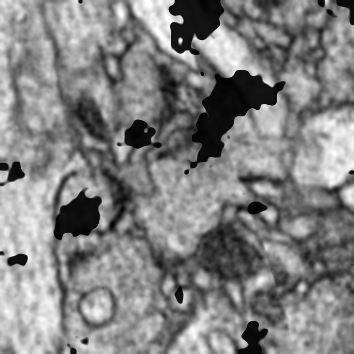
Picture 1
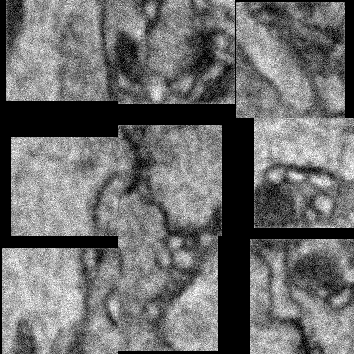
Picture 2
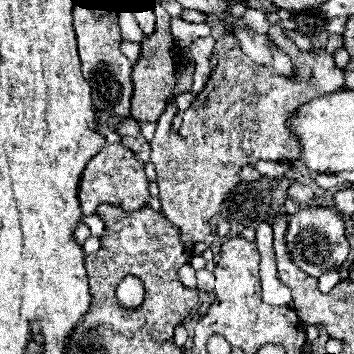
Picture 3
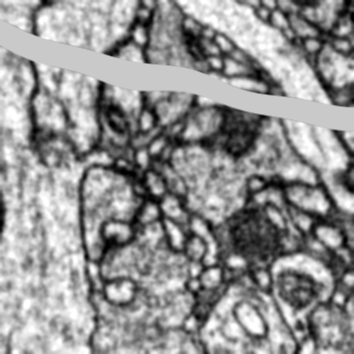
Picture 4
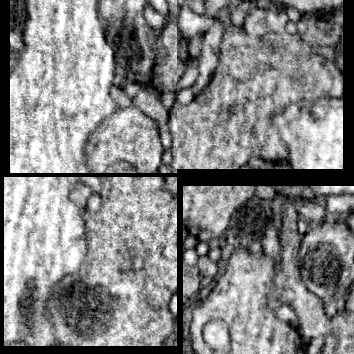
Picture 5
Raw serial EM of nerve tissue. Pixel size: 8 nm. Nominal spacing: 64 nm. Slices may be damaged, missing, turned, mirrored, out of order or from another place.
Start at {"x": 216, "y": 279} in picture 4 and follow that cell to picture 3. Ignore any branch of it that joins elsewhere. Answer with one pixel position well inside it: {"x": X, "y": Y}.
{"x": 206, "y": 280}

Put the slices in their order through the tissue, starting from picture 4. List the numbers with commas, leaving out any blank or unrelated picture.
4, 1, 2, 3, 5

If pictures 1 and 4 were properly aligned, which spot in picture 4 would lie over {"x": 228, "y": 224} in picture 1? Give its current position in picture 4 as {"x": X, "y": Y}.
{"x": 252, "y": 204}

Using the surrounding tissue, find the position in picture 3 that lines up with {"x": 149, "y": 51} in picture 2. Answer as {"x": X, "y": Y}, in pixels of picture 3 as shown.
{"x": 136, "y": 90}

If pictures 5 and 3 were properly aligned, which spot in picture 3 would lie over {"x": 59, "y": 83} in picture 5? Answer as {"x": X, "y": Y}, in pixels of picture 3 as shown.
{"x": 38, "y": 122}

